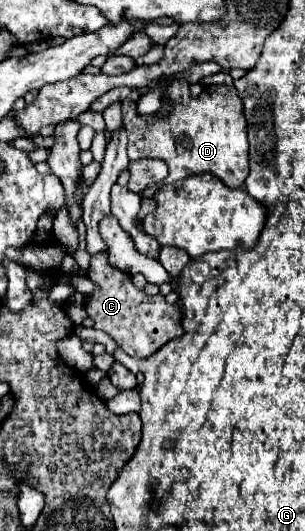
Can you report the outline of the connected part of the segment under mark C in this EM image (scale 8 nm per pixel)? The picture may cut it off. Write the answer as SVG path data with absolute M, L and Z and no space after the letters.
M107 253L91 257L89 279L97 283L97 291L87 297L85 309L89 317L95 321L95 329L105 331L109 337L117 341L117 345L131 357L147 359L155 351L159 351L165 343L183 335L181 327L181 309L177 305L169 305L163 295L145 295L145 291L137 289L129 275L123 271L115 271L107 263Z

